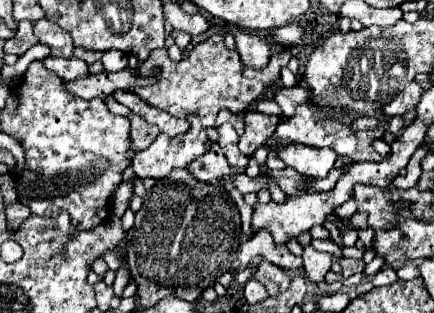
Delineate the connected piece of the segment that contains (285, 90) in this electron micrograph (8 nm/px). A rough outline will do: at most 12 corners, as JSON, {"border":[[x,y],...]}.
{"border":[[302,85],[280,87],[274,101],[290,117],[298,105],[310,99]]}

